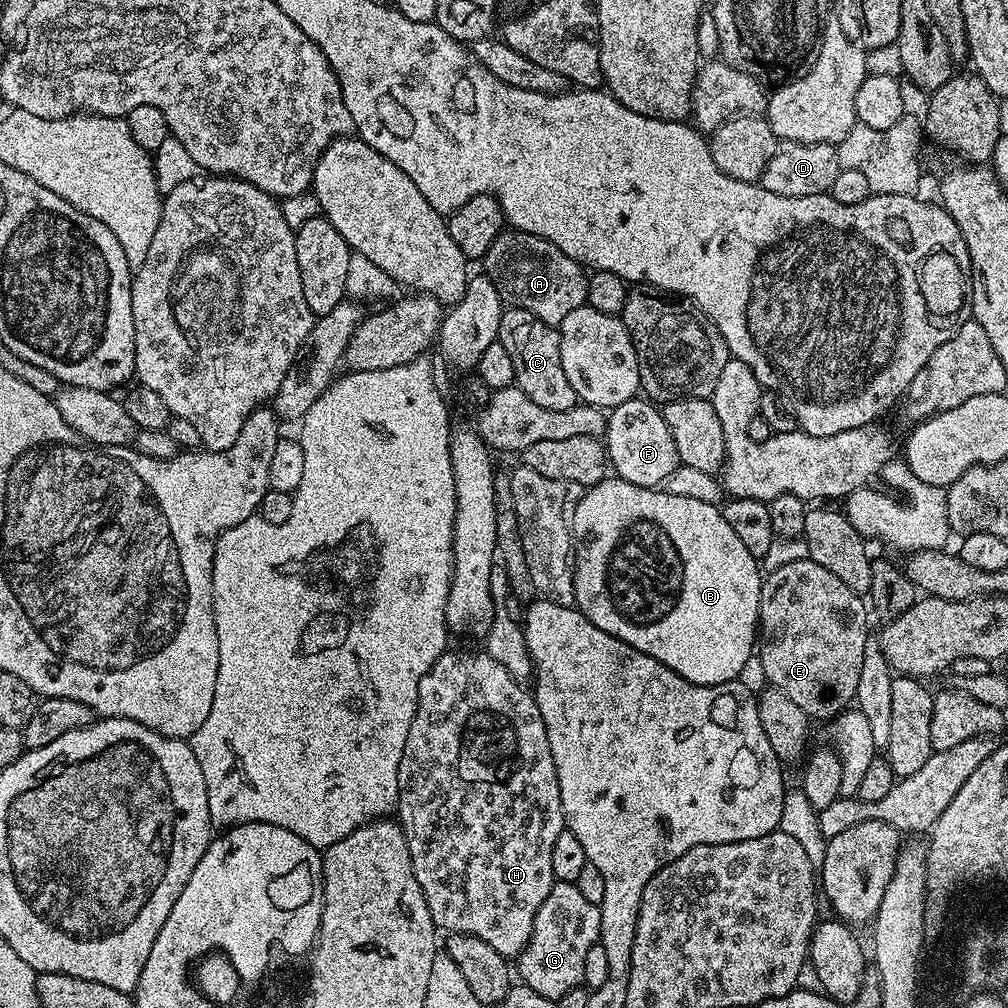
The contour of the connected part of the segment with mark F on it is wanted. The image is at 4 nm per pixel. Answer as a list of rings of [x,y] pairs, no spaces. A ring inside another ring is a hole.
[[[644,398],[627,400],[622,402],[622,406],[611,409],[606,416],[606,427],[602,437],[602,443],[608,453],[608,462],[611,471],[619,479],[630,482],[634,486],[643,488],[660,488],[670,474],[680,465],[678,450],[674,446],[674,438],[664,421],[664,413],[655,403]]]

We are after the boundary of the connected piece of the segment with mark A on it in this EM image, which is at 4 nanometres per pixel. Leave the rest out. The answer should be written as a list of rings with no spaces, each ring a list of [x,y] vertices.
[[[515,230],[501,231],[482,258],[483,275],[498,290],[501,301],[509,308],[530,310],[542,322],[559,326],[570,310],[578,310],[588,303],[588,277],[583,264],[562,254],[546,238]]]

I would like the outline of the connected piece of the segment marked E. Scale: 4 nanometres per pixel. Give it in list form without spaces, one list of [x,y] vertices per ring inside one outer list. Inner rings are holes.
[[[804,559],[789,562],[786,566],[780,566],[769,571],[763,577],[760,586],[760,622],[758,625],[758,660],[760,656],[760,668],[764,671],[765,678],[768,679],[765,681],[771,687],[782,690],[782,694],[788,695],[813,721],[824,720],[823,722],[828,722],[839,716],[856,698],[855,691],[858,685],[858,677],[861,675],[862,654],[865,653],[866,640],[870,637],[868,616],[870,620],[870,612],[862,599],[861,593],[850,590],[850,586],[845,586],[835,574],[830,574],[830,570],[825,570],[823,566],[818,566],[818,562]]]

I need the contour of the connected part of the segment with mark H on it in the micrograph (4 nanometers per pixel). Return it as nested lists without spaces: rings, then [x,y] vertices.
[[[445,650],[438,657],[418,686],[418,706],[414,710],[414,722],[410,722],[410,734],[406,734],[406,750],[402,750],[402,762],[398,762],[400,798],[396,802],[395,811],[400,812],[398,823],[410,850],[414,878],[418,878],[418,886],[422,886],[430,918],[437,929],[444,931],[445,928],[445,933],[448,934],[474,934],[474,938],[482,938],[482,942],[494,946],[494,950],[498,950],[498,954],[505,958],[516,958],[528,944],[530,934],[534,930],[534,914],[538,914],[538,906],[546,902],[546,894],[550,894],[552,889],[554,877],[550,866],[550,853],[554,850],[558,834],[566,828],[562,798],[558,790],[558,774],[554,770],[554,754],[550,754],[546,722],[542,722],[535,695],[529,689],[527,692],[524,689],[527,687],[514,679],[506,670],[506,666],[498,666],[498,662],[494,662],[494,658],[490,658],[487,651],[452,651]]]

